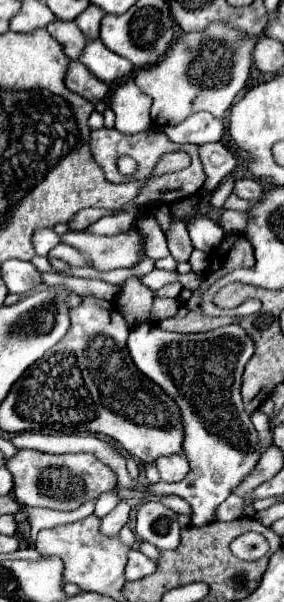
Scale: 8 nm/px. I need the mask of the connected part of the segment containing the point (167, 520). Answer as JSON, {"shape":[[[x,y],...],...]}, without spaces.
{"shape":[[[146,502],[138,508],[136,534],[158,550],[174,550],[180,542],[178,514],[160,502]]]}

